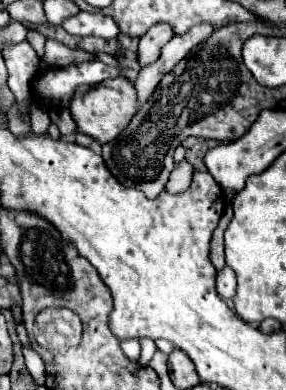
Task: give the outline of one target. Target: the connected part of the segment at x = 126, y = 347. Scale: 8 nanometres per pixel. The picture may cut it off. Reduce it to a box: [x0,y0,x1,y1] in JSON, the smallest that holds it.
[120,338,140,360]

